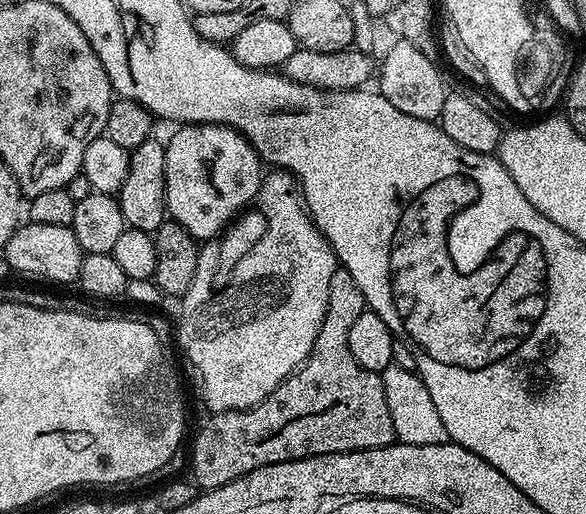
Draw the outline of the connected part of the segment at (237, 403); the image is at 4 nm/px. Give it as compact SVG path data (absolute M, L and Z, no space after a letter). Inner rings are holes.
M283 170L269 172L272 173L269 176L267 173L260 181L258 197L258 211L266 222L266 235L260 249L239 264L230 286L222 293L210 292L214 279L212 267L201 266L194 270L194 282L179 301L180 325L176 328L176 336L200 379L200 396L212 414L241 412L258 406L308 359L326 318L330 278L334 278L338 261L304 205L296 177Z

